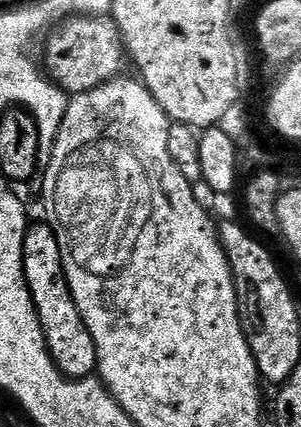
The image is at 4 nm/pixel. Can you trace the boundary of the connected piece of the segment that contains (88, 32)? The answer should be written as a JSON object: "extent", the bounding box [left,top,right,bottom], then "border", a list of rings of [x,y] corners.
{"extent":[45,17,124,96],"border":[[[70,17],[59,22],[49,35],[50,40],[46,43],[45,70],[49,78],[71,96],[111,83],[123,74],[124,44],[113,18]]]}

